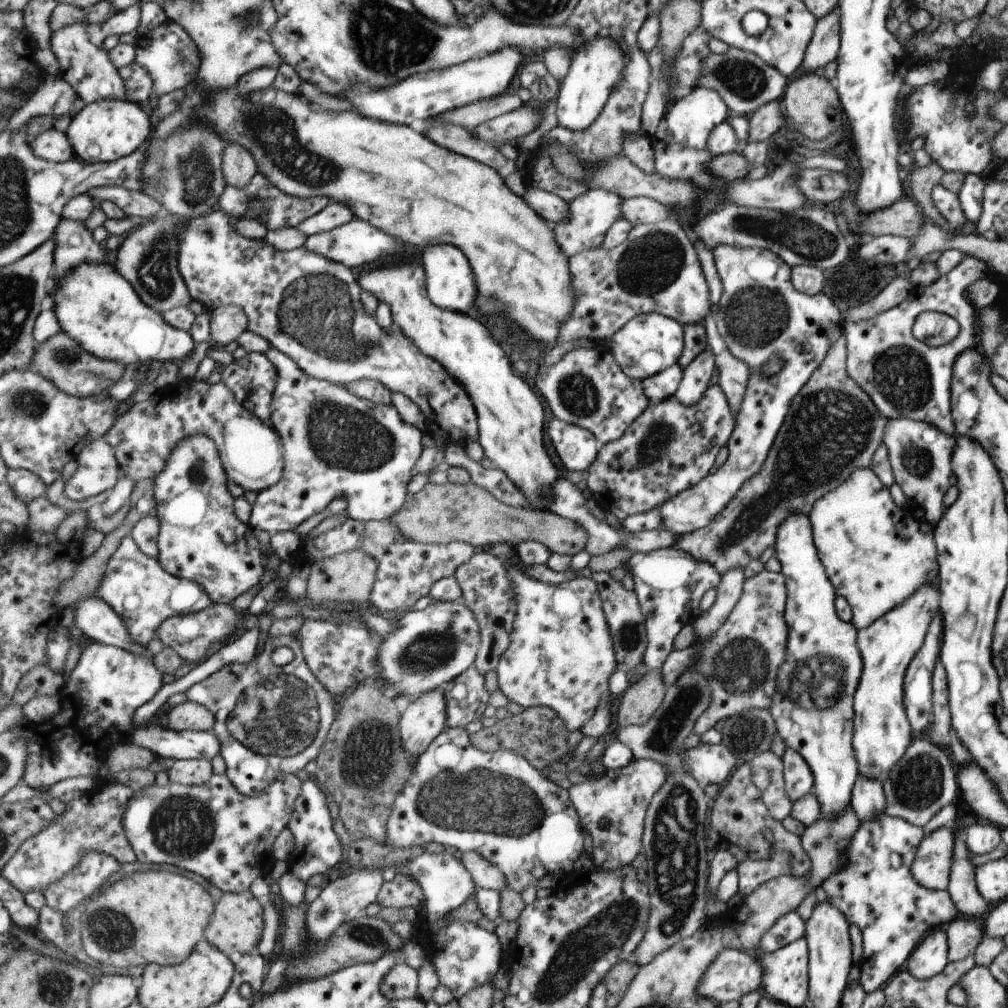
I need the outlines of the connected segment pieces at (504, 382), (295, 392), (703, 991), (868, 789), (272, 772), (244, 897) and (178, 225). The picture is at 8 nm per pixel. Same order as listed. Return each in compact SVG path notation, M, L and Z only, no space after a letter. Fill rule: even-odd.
M419 264L377 268L371 270L373 274L362 272L359 286L375 296L378 302L389 306L393 324L411 338L413 345L427 358L443 362L443 366L447 366L447 374L451 374L451 378L459 378L459 382L471 390L471 398L475 398L475 406L479 406L476 442L481 445L482 454L509 478L521 496L525 496L529 509L543 511L557 478L557 470L551 466L541 444L541 402L537 394L531 392L529 384L511 372L509 360L483 324L467 314L445 310L430 301L423 271Z
M271 347L267 358L278 367L279 386L275 390L274 413L270 423L278 431L285 449L286 475L277 486L258 493L250 525L270 535L296 529L309 516L320 515L337 496L345 496L349 518L361 521L383 521L393 517L408 499L411 468L422 451L423 432L405 423L393 405L379 406L352 395L346 385L313 378L294 358Z
M724 949L701 978L695 994L725 1003L739 1000L751 990L761 990L761 966L748 951Z
M858 774L853 786L853 796L850 797L850 806L858 822L867 822L877 818L885 808L882 783L867 776Z
M268 633L261 638L259 652L255 658L253 658L253 662L249 662L249 664L229 664L229 666L223 666L221 670L214 672L209 678L203 680L203 682L194 684L187 690L186 694L189 701L198 702L214 712L215 718L217 719L214 733L217 735L217 738L219 738L219 742L222 742L222 756L228 766L226 774L231 779L231 782L247 796L259 796L259 794L263 794L263 790L266 790L283 774L297 774L297 772L303 770L311 760L316 760L322 746L327 742L327 737L329 736L335 720L337 720L340 705L342 703L341 699L338 699L337 696L333 696L333 694L327 690L327 686L323 686L323 682L321 682L314 671L311 670L310 664L307 662L306 655L303 652L303 644L299 642L299 638L293 634L271 637L271 634ZM276 646L287 646L294 653L294 659L288 665L282 667L275 666L271 654L275 652Z
M251 890L241 893L225 892L223 898L215 904L214 916L206 928L206 939L227 956L235 952L241 955L256 952L266 926L265 913L266 910L263 910L261 902L253 896Z
M166 212L155 220L145 221L120 241L115 267L135 287L143 302L159 314L175 310L175 307L191 306L191 302L195 302L179 272L179 234L185 230L187 219Z

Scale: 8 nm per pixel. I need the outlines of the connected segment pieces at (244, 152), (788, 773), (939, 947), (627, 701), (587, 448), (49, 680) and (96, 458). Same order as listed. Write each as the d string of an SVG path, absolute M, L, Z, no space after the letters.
M239 142L228 143L223 155L223 174L227 185L245 188L258 172L258 162L251 150L241 146Z
M784 746L781 760L785 794L792 803L801 800L813 789L813 774L797 750Z
M935 930L933 934L930 934L925 941L914 949L914 952L910 954L909 960L905 962L903 970L914 975L916 979L930 981L931 978L937 977L943 969L946 968L948 959L946 954L949 952L949 939L947 938L946 930Z
M658 670L646 671L638 681L630 683L617 706L616 728L643 726L657 712L666 694L666 687L659 675Z
M550 416L547 436L567 471L585 471L598 456L595 438L583 427Z
M35 666L31 668L31 674L23 678L23 684L19 684L15 693L15 704L24 707L39 695L56 694L64 683L61 674L56 675L51 667Z
M106 439L85 446L77 461L77 474L65 483L67 498L81 502L118 485L122 467L115 448Z

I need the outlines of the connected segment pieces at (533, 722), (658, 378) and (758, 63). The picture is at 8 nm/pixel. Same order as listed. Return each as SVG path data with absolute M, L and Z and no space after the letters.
M527 707L517 715L510 715L498 720L491 727L478 730L469 736L470 742L480 751L494 751L497 749L508 750L522 755L535 770L546 769L570 755L571 750L567 746L569 730L564 728L561 718L549 707Z
M677 362L668 366L661 372L655 373L642 380L645 387L645 395L653 402L662 401L667 397L673 397L682 382L683 370Z
M731 47L723 54L711 53L707 58L703 58L697 80L697 87L707 87L721 96L730 114L743 116L749 116L767 102L780 101L787 84L789 80L779 74L775 67L767 66L762 58Z

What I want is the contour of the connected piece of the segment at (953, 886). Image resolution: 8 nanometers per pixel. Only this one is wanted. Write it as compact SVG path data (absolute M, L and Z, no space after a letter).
M954 840L953 866L950 869L949 888L945 892L954 899L961 917L979 920L979 916L985 914L988 901L977 892L969 854L970 850L961 840Z

